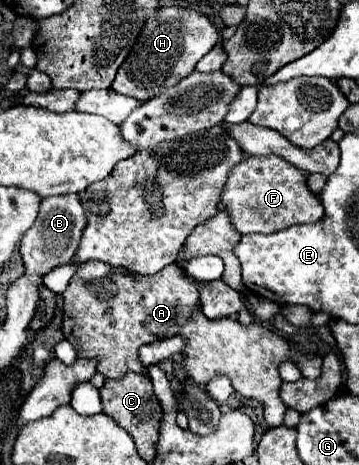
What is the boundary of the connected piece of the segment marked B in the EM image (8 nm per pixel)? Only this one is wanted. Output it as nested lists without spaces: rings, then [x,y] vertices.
[[[75,193],[43,199],[39,217],[37,217],[35,225],[23,235],[23,241],[21,241],[21,247],[19,247],[23,263],[25,263],[25,273],[27,275],[31,275],[31,273],[45,275],[51,269],[69,263],[71,257],[75,255],[77,247],[79,247],[79,239],[81,239],[81,233],[83,233],[85,225],[87,225],[85,211],[83,211],[81,201]]]

